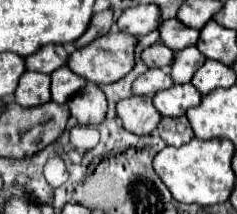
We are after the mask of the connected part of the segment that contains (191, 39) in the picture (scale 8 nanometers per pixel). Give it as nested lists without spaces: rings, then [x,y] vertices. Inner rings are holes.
[[[166,19],[158,25],[158,33],[160,33],[160,41],[166,47],[170,47],[172,51],[178,51],[190,45],[196,45],[200,31],[182,25],[178,19]]]

